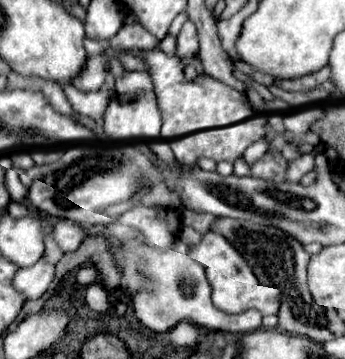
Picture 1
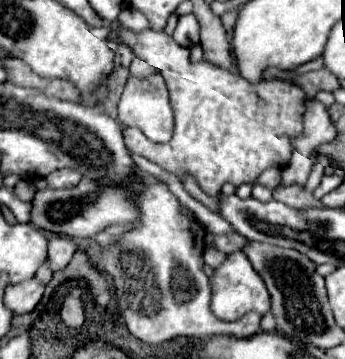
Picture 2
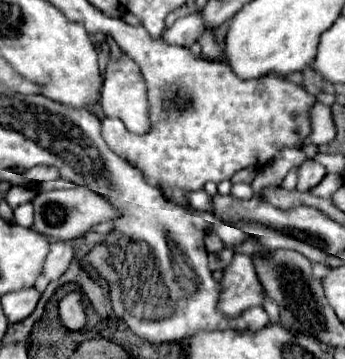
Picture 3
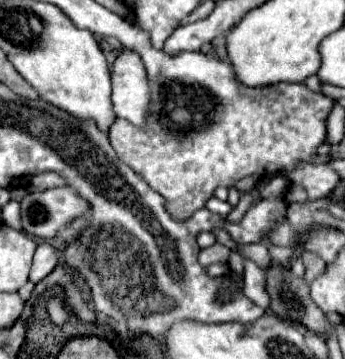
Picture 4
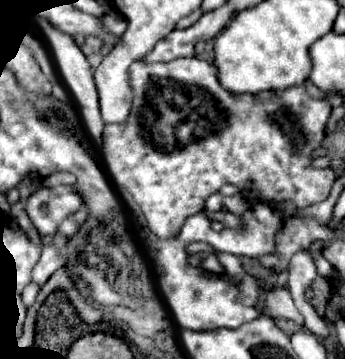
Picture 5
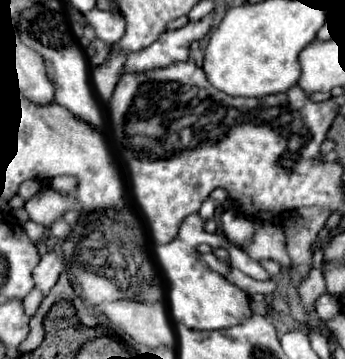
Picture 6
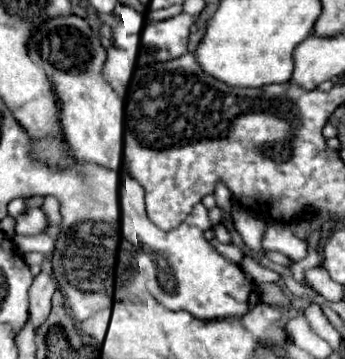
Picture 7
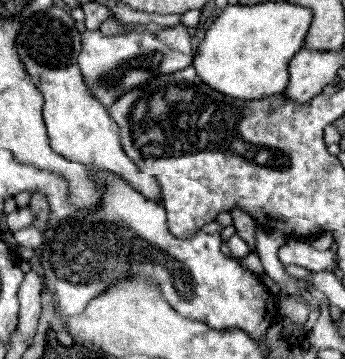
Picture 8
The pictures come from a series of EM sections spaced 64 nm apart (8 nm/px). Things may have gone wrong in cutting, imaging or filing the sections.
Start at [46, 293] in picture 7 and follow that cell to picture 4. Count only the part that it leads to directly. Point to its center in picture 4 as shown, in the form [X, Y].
[45, 260]

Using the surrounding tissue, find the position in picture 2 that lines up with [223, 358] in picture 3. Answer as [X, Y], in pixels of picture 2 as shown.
[221, 358]

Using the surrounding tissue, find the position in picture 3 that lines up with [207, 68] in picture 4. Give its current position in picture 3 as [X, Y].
[197, 64]

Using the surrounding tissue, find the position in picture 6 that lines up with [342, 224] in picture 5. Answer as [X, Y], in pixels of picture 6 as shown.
[343, 222]

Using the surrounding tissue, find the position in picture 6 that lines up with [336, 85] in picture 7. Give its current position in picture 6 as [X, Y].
[335, 96]

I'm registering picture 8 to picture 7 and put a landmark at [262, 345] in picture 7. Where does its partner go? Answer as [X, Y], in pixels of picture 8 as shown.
[279, 356]

